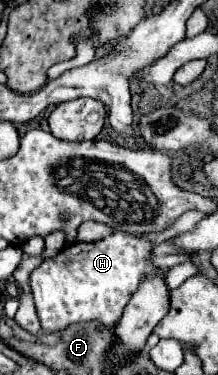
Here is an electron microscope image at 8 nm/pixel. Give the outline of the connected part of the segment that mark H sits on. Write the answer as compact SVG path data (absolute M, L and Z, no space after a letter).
M125 232L99 242L75 242L57 252L55 258L45 260L29 276L31 296L37 308L41 328L47 332L63 330L75 322L101 320L103 324L115 324L125 304L131 300L145 274L155 272L155 266L147 262L151 256L151 244L141 238L133 238Z

